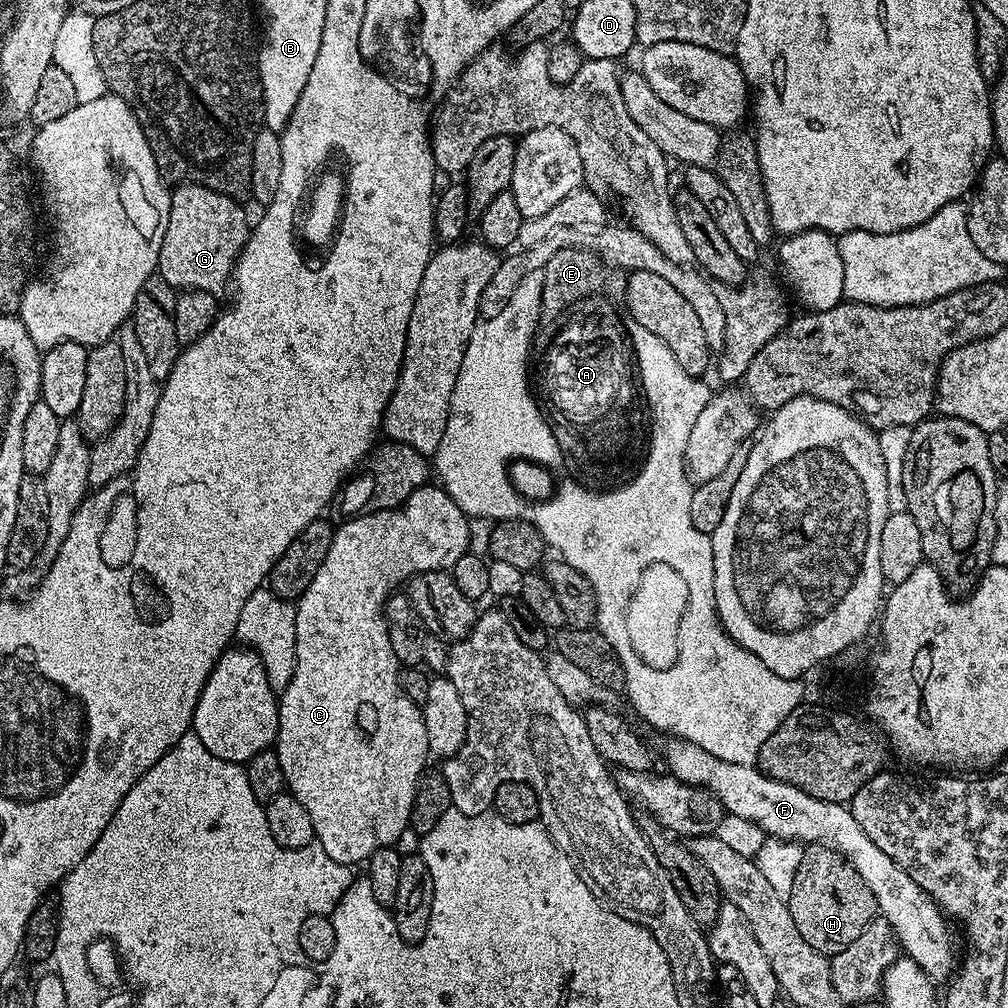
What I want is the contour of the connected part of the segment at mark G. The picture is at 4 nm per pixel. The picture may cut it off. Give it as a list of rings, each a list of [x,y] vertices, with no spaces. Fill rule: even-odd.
[[[184,182],[173,187],[170,193],[172,205],[170,206],[169,225],[166,226],[165,238],[162,239],[158,275],[170,287],[177,290],[198,288],[213,294],[219,293],[219,288],[227,280],[229,283],[236,260],[240,257],[240,251],[244,249],[244,243],[248,240],[250,219],[248,220],[247,214],[244,213],[239,199],[223,196],[222,193],[210,190],[201,184]]]

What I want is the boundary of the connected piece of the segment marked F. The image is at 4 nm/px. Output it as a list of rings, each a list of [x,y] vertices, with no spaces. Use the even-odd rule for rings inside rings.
[[[672,738],[667,742],[669,743],[667,771],[671,775],[687,784],[710,790],[718,798],[718,802],[724,807],[727,815],[746,818],[750,822],[754,822],[769,837],[778,840],[794,840],[805,846],[823,842],[829,848],[841,852],[845,860],[849,860],[854,866],[854,870],[858,870],[858,874],[862,874],[862,882],[866,882],[866,886],[870,886],[876,899],[879,915],[888,919],[887,927],[895,933],[899,947],[903,951],[904,948],[908,951],[905,952],[907,957],[914,961],[933,981],[941,982],[940,980],[944,979],[947,981],[955,973],[958,967],[958,952],[956,956],[956,944],[952,941],[951,934],[948,933],[949,917],[933,900],[930,893],[924,890],[918,882],[914,882],[914,878],[910,878],[910,874],[906,870],[902,870],[902,866],[898,866],[898,862],[894,862],[894,858],[890,858],[890,854],[882,854],[882,850],[878,850],[878,846],[870,840],[866,830],[862,830],[862,826],[858,826],[851,807],[822,802],[810,794],[798,790],[798,786],[790,786],[786,782],[778,782],[774,778],[764,775],[759,767],[752,765],[751,768],[748,764],[735,764],[732,760],[723,760],[722,757],[707,752],[704,749],[707,747],[703,743],[683,738]]]

